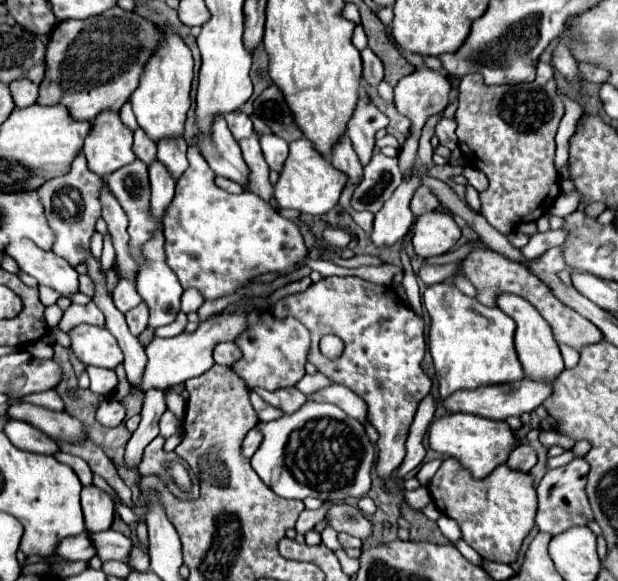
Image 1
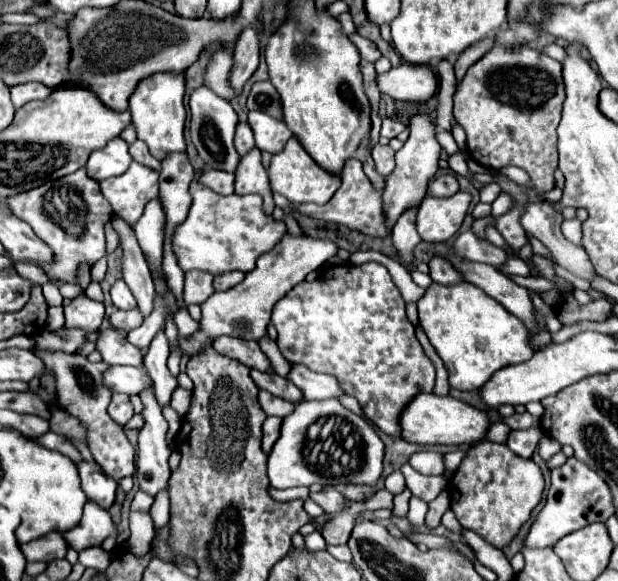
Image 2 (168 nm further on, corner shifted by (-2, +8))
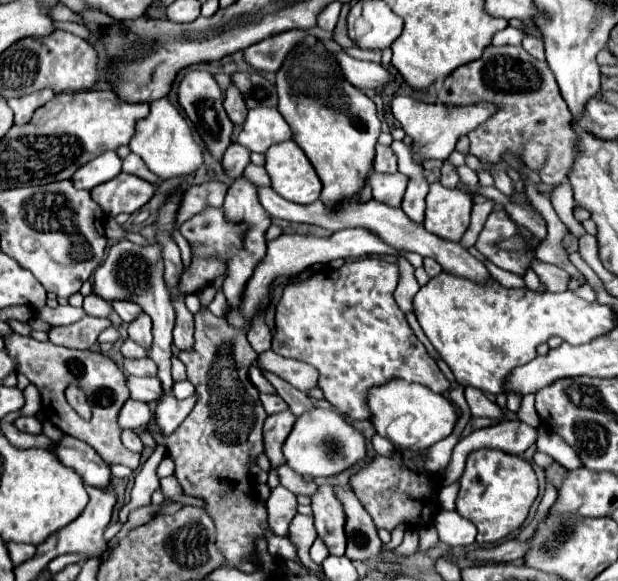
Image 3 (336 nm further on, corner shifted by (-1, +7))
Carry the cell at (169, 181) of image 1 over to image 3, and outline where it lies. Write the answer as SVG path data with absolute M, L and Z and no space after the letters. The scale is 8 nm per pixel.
M126 339L122 345L122 353L124 353L124 357L146 357L148 351L140 349L140 345L136 345L136 341Z

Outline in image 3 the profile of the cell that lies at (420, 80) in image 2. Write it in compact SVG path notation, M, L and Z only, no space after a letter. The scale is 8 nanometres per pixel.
M336 53L336 57L346 79L358 89L382 89L392 83L392 73L378 63L358 61L346 53Z

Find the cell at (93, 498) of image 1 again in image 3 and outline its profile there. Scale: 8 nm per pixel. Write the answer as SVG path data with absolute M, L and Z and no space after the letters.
M66 435L64 439L58 441L54 453L64 465L76 469L76 473L84 479L86 485L92 485L96 489L112 487L110 467L84 441L78 441L78 439Z

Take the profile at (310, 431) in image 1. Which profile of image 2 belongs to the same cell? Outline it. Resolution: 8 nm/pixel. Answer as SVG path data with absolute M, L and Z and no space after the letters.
M335 398L299 402L295 412L283 418L281 438L275 442L273 452L267 460L267 474L273 488L293 488L293 486L333 486L333 484L375 484L383 470L383 442L371 424L343 408Z

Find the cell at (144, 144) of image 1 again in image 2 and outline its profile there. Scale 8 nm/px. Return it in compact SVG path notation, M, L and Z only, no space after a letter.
M135 140L131 146L129 146L129 154L135 162L159 172L161 170L161 162L159 160L153 160L153 156L149 156L149 150L145 148L145 144L141 144L141 140Z

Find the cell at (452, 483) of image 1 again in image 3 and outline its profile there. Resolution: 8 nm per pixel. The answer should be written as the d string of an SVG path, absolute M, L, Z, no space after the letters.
M476 449L468 455L466 471L460 477L456 511L476 525L478 543L496 543L524 523L536 495L538 479L532 465L524 457L498 449Z

